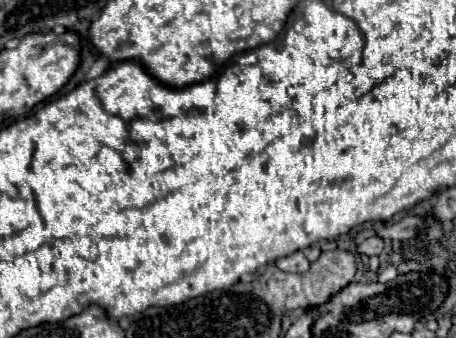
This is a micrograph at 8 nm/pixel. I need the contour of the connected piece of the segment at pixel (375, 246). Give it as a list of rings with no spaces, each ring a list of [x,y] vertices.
[[[372,236],[372,238],[368,238],[368,240],[364,240],[364,242],[358,244],[358,252],[360,254],[366,254],[366,256],[380,254],[382,248],[384,248],[384,240],[378,238],[378,236]]]

